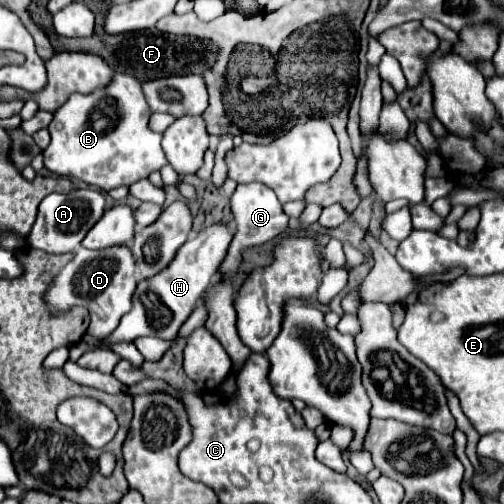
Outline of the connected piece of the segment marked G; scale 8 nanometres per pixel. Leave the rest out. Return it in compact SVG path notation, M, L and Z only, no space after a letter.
M251 182L251 184L239 184L237 190L231 196L231 212L235 216L237 222L237 234L231 240L229 252L225 256L225 260L219 266L219 274L221 278L233 278L237 274L237 268L241 264L241 254L243 250L251 248L251 246L261 246L267 244L279 236L283 236L287 232L287 222L289 218L285 216L281 202L275 198L275 192L269 190L267 186L259 184L259 182Z

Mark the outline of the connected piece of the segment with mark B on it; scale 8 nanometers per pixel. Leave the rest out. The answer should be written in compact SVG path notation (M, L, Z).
M115 74L109 86L93 94L71 94L49 124L51 144L43 152L45 168L57 176L83 180L105 192L117 186L131 186L167 164L161 150L161 134L149 128L149 118L151 110L141 82L127 74Z

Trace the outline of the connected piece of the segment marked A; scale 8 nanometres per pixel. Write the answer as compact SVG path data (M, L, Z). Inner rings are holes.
M79 188L79 190L71 190L69 194L49 194L39 204L39 214L27 238L27 244L31 248L37 248L49 254L73 252L81 244L85 234L93 228L93 224L103 216L103 212L105 212L105 198L97 190Z

